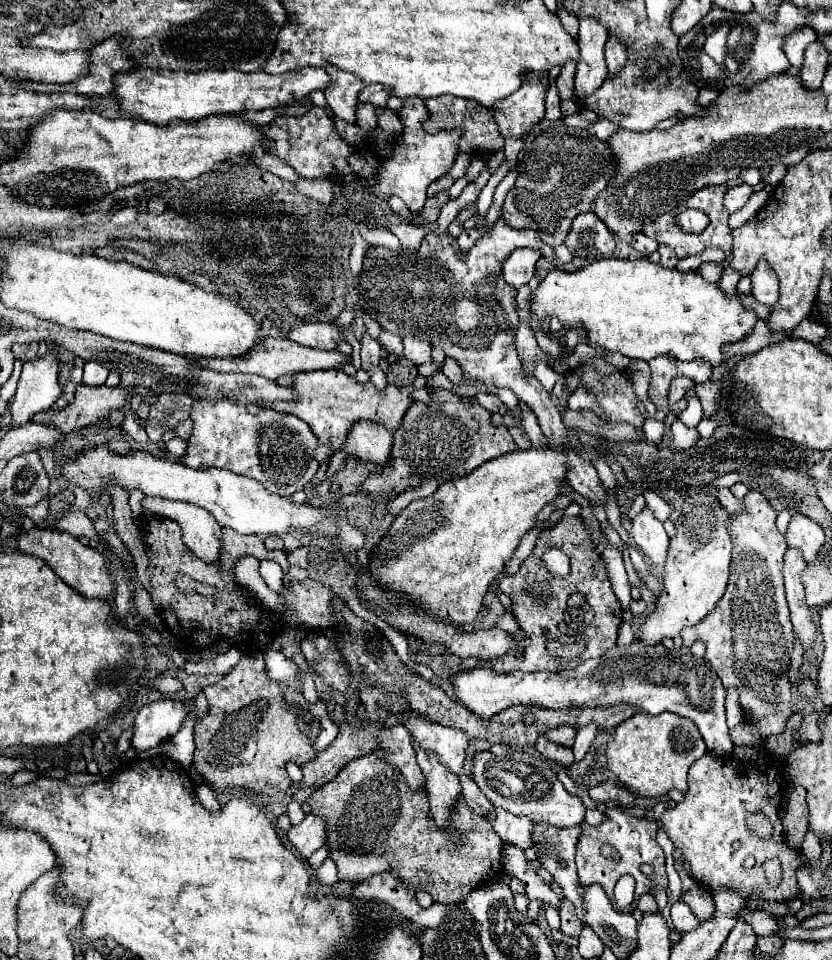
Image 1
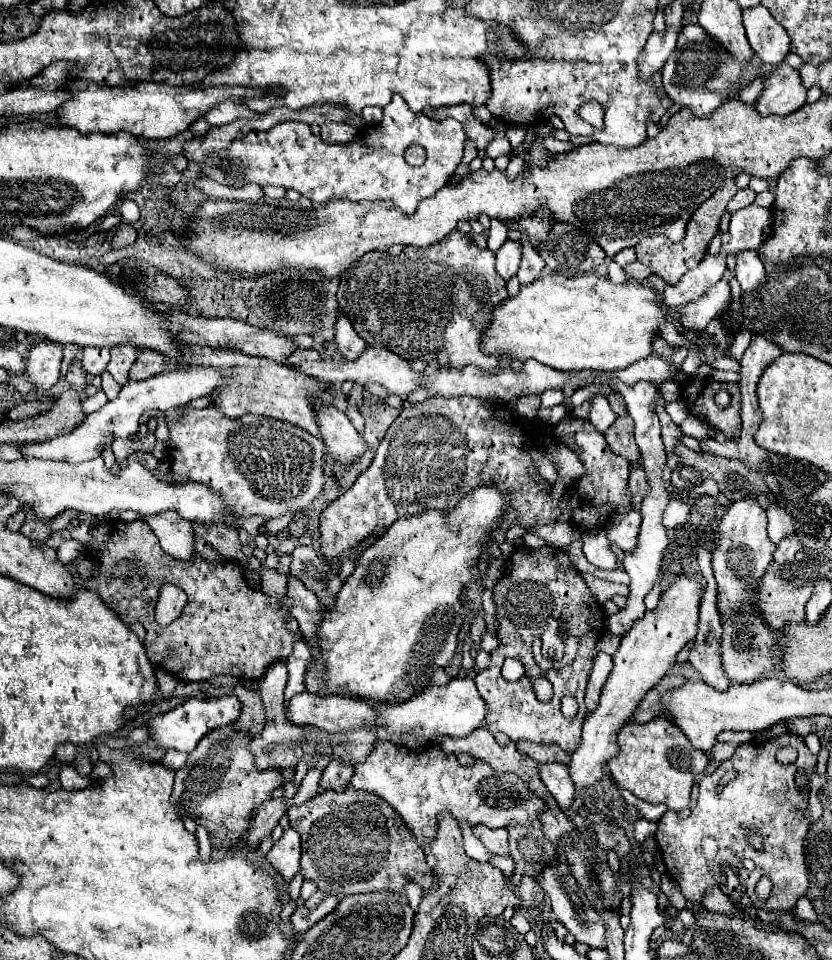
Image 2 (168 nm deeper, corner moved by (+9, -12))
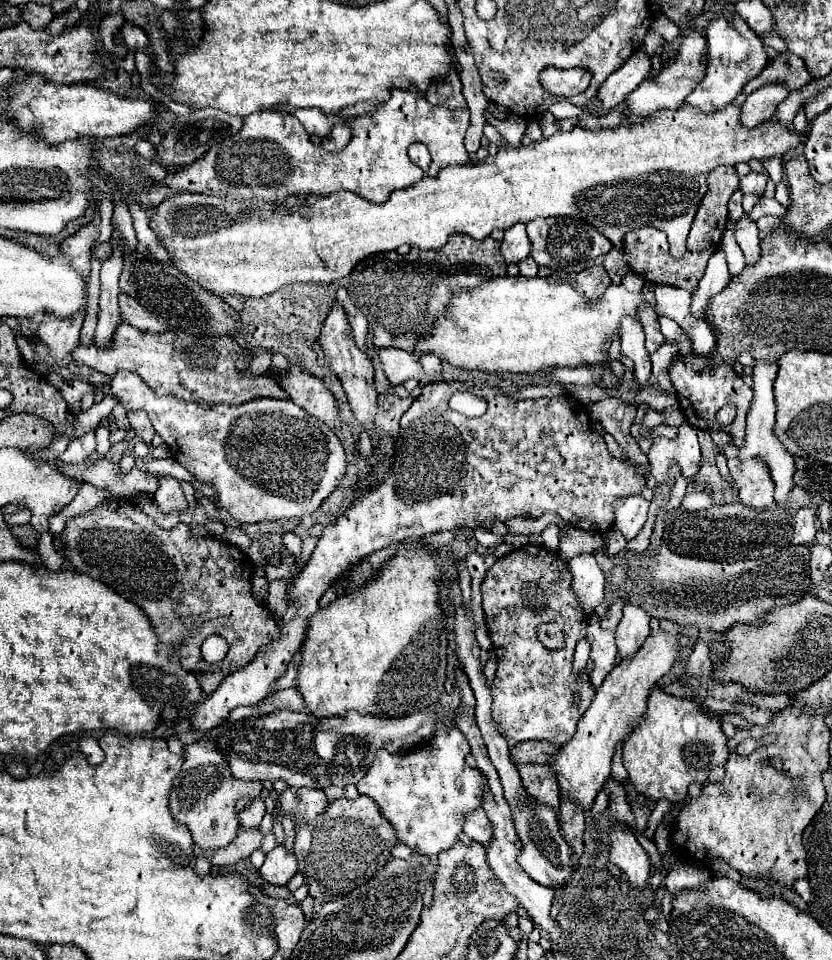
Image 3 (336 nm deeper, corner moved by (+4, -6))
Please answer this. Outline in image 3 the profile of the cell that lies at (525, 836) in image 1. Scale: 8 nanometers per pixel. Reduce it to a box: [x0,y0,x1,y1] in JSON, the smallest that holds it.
[463,810,493,848]

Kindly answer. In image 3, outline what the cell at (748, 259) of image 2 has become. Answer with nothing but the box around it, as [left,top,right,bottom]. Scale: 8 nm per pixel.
[735,216,761,266]

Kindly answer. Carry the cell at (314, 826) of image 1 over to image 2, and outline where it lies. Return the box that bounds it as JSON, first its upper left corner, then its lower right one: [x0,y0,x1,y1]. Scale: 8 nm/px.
[266,828,300,882]

